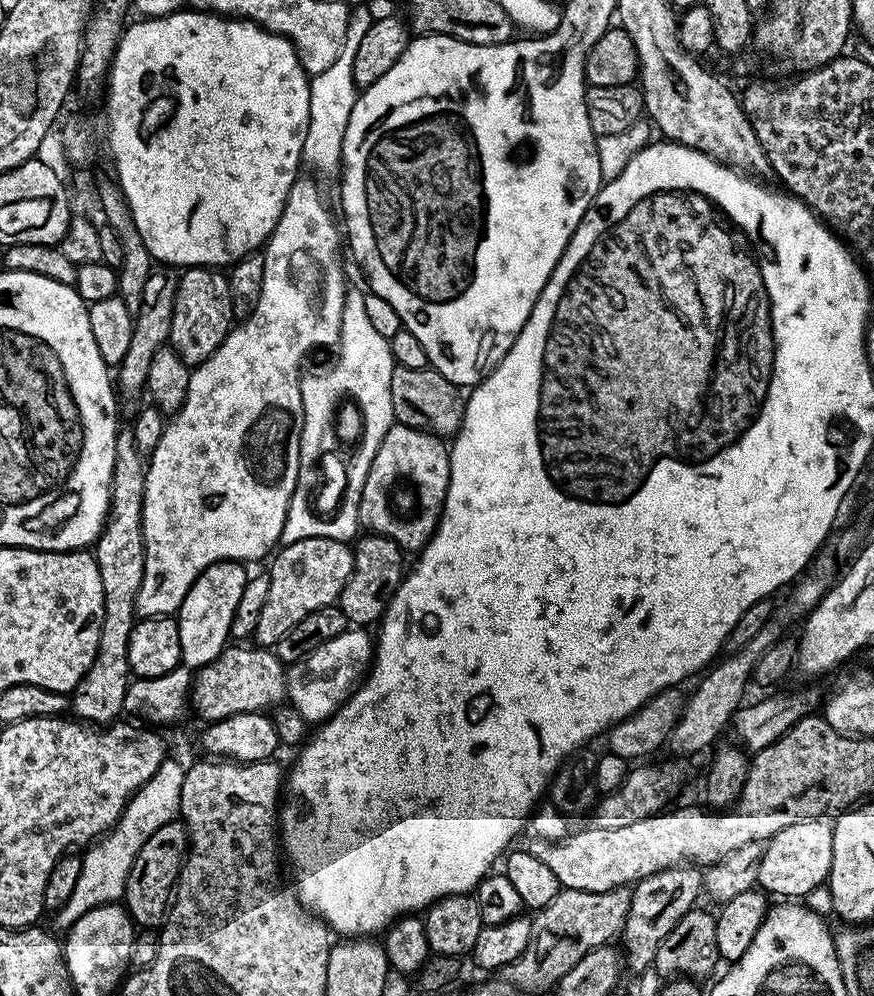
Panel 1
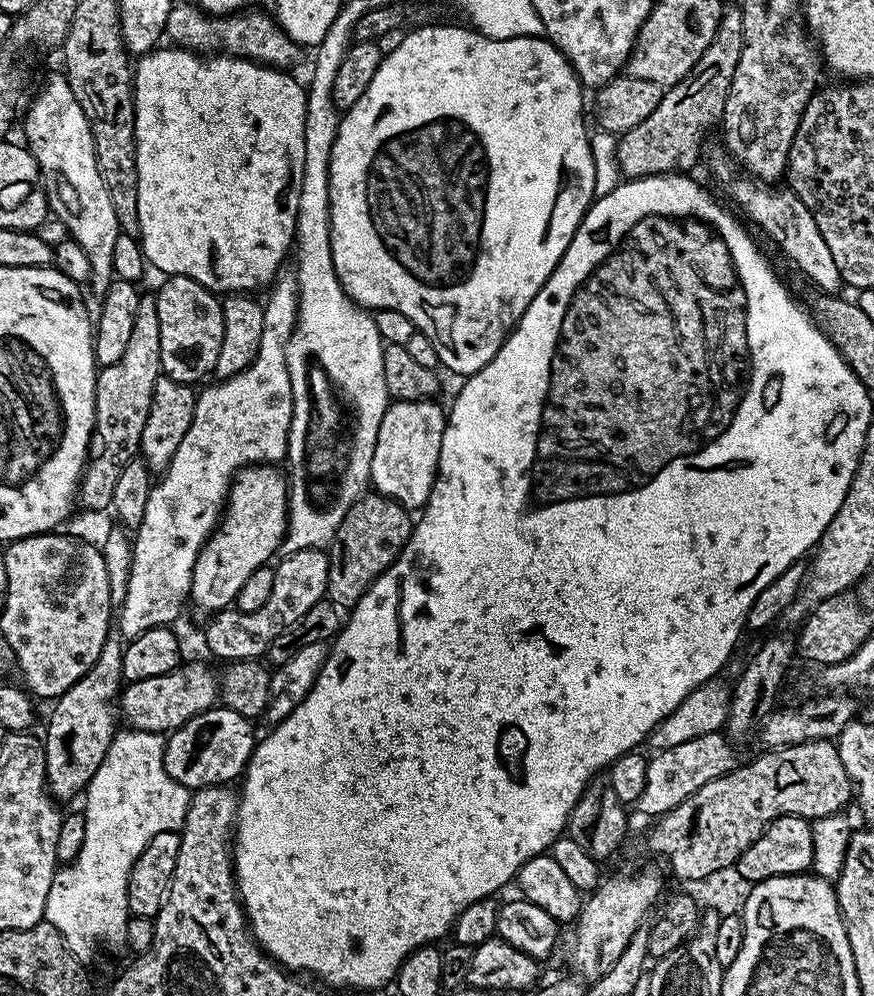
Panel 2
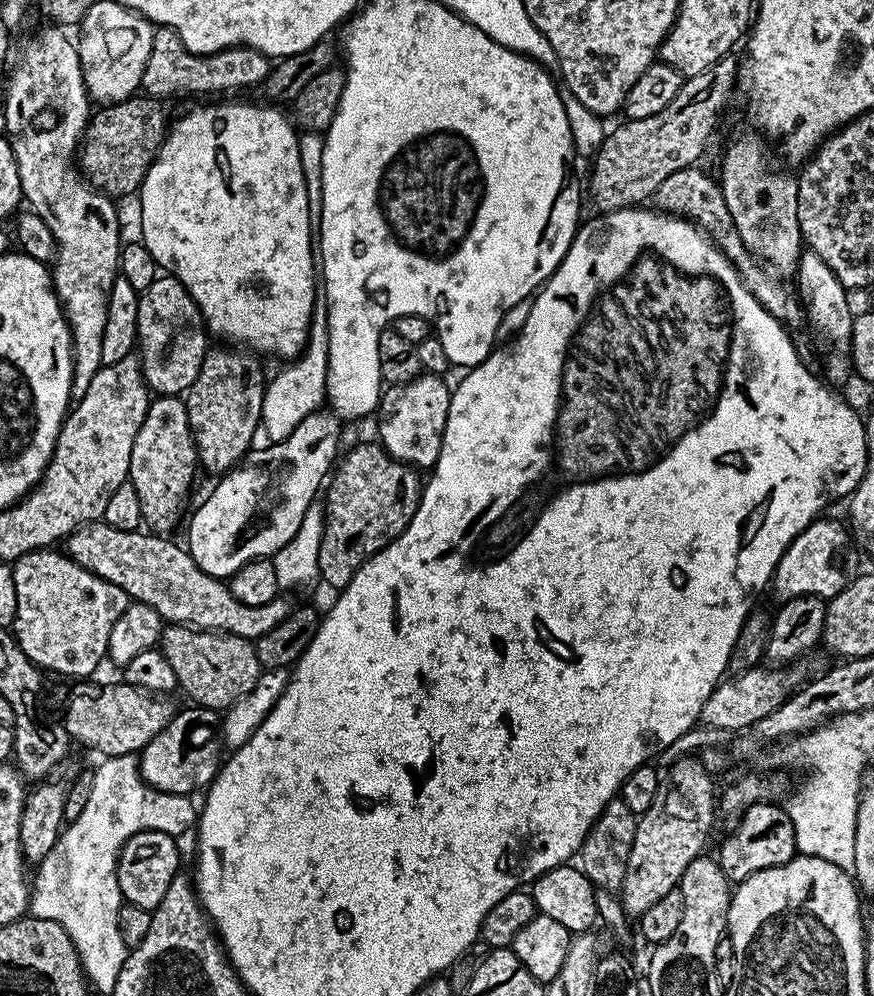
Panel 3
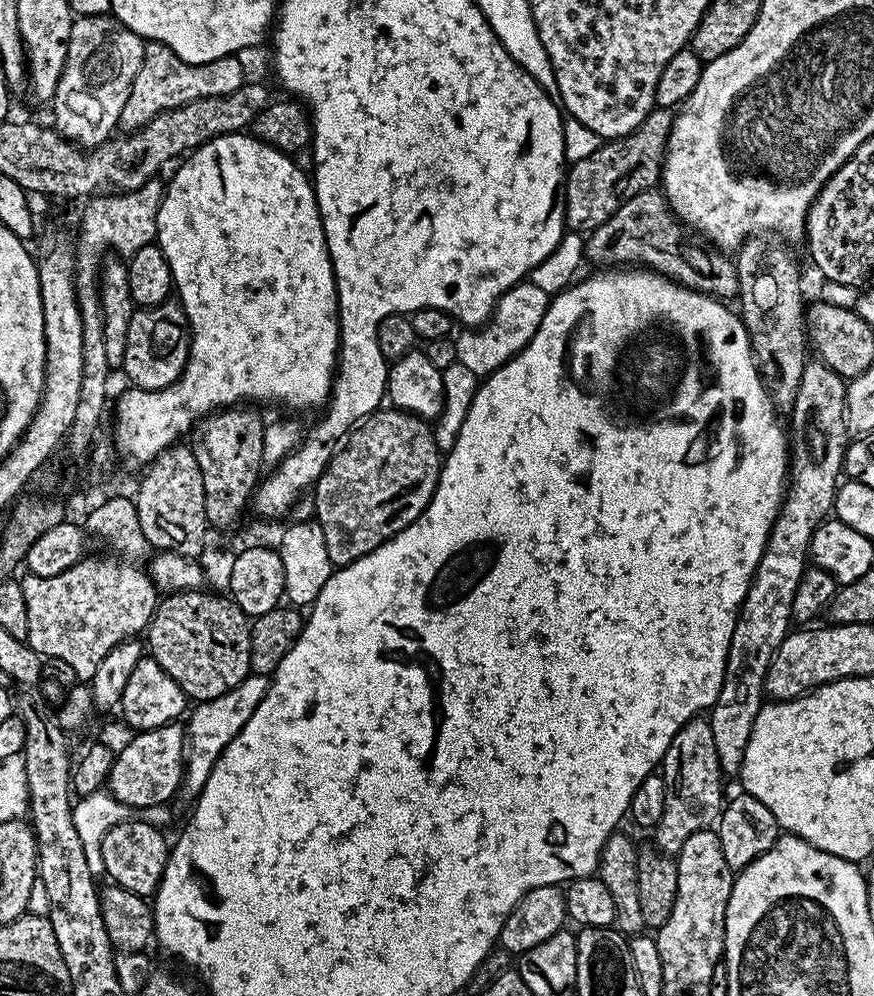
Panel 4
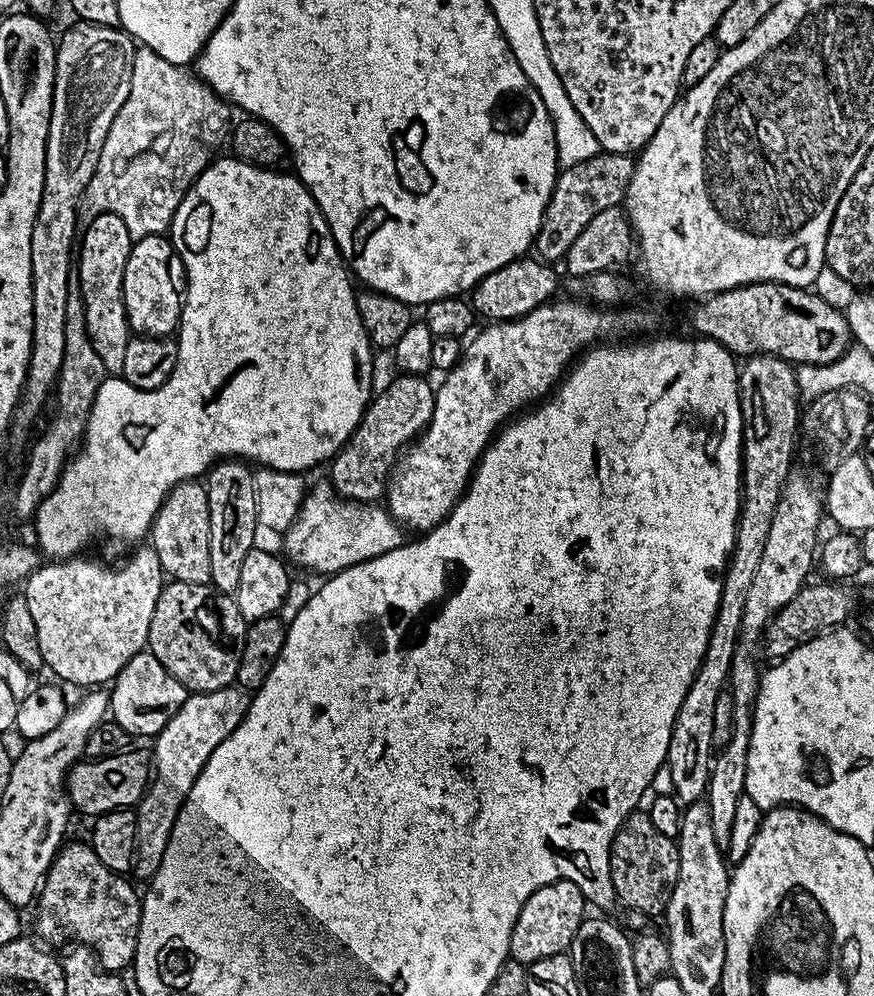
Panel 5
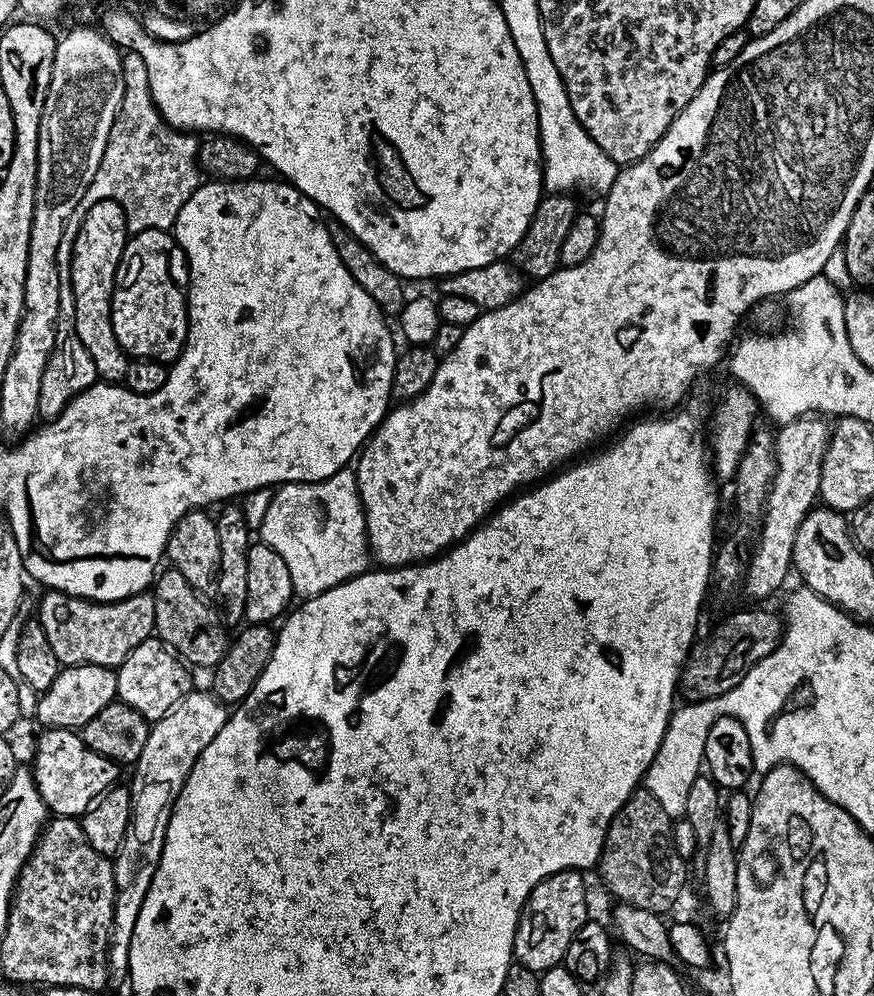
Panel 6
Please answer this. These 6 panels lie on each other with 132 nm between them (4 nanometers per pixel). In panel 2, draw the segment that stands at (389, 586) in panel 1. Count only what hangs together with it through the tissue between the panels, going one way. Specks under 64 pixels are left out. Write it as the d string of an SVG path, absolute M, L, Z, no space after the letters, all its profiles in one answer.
M375 490L361 495L353 502L340 524L335 527L336 537L328 552L330 574L326 596L333 600L337 608L355 608L368 587L398 559L406 542L412 537L414 520L408 516L411 516L409 509Z

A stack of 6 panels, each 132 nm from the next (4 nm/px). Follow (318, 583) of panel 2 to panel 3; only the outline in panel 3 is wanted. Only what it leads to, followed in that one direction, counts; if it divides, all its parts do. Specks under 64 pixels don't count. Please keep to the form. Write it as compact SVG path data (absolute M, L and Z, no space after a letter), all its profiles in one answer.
M106 522L84 524L69 534L66 538L66 554L78 566L90 570L98 578L118 586L135 603L145 604L160 615L160 619L168 624L186 624L189 628L199 628L205 632L229 632L231 636L241 636L255 642L262 634L274 630L282 618L292 613L293 605L283 600L283 595L277 594L270 602L262 606L246 606L230 594L227 583L223 579L206 574L194 562L187 547L178 545L172 538L153 534L148 530L118 530Z

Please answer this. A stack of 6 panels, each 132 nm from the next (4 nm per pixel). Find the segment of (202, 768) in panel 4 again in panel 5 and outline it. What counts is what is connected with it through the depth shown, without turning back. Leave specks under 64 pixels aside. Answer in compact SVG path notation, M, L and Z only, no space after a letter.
M229 686L213 692L194 692L188 695L186 702L166 722L157 736L153 748L150 748L151 776L144 797L136 805L136 845L132 859L131 875L137 881L151 881L153 874L162 866L162 854L170 842L170 830L178 818L178 810L190 794L190 786L198 778L202 766L218 750L218 746L239 726L248 709L249 693L239 686Z

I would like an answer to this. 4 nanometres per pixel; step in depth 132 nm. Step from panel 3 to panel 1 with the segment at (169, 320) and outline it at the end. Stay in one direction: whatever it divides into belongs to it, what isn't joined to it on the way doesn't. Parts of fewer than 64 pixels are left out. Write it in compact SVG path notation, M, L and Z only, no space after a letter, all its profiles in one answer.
M184 268L174 298L174 318L170 318L168 344L190 366L206 362L221 342L228 337L234 324L232 299L227 275L215 268Z

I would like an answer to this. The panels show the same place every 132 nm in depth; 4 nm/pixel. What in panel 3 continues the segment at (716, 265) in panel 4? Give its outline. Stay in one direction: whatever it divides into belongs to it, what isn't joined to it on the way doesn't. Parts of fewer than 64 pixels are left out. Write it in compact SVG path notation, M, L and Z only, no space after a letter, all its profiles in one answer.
M700 166L678 170L670 174L670 178L662 182L662 186L658 186L654 204L659 211L692 221L701 232L707 234L712 243L720 249L720 253L735 266L736 273L744 279L746 290L750 290L750 294L758 298L758 302L775 320L792 330L795 330L800 323L802 325L805 323L806 313L797 289L792 286L787 288L784 285L787 283L773 275L761 261L753 256L746 242L742 242L742 234L738 234L738 226L734 224L734 218L726 206L726 198L720 189L719 179L715 175L707 176Z

